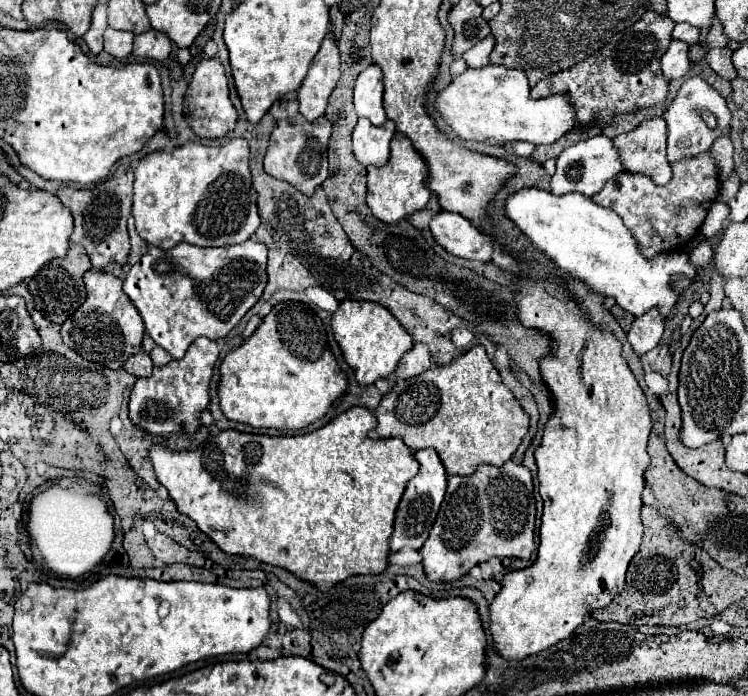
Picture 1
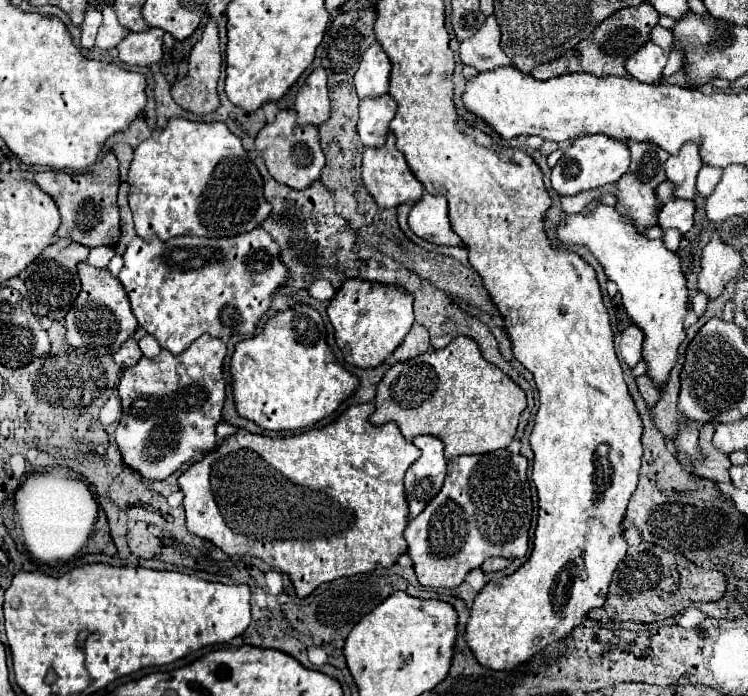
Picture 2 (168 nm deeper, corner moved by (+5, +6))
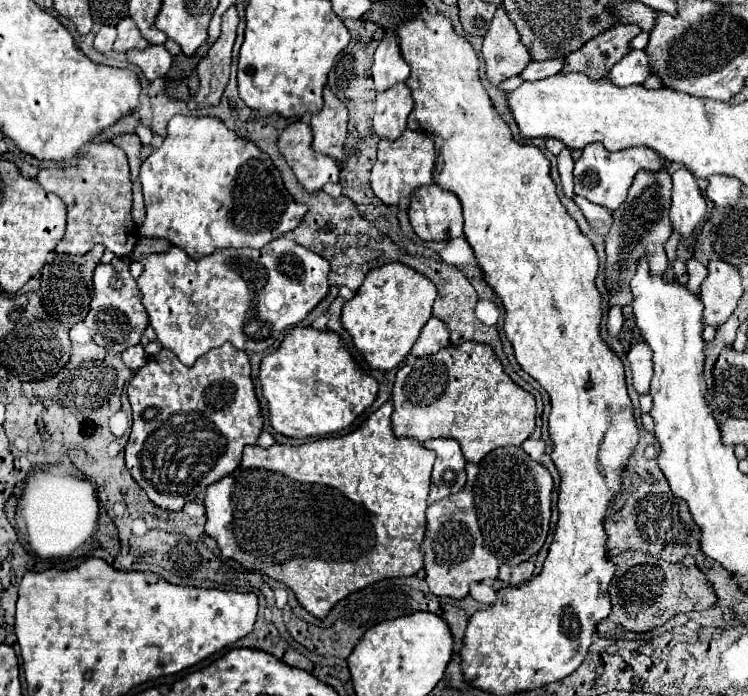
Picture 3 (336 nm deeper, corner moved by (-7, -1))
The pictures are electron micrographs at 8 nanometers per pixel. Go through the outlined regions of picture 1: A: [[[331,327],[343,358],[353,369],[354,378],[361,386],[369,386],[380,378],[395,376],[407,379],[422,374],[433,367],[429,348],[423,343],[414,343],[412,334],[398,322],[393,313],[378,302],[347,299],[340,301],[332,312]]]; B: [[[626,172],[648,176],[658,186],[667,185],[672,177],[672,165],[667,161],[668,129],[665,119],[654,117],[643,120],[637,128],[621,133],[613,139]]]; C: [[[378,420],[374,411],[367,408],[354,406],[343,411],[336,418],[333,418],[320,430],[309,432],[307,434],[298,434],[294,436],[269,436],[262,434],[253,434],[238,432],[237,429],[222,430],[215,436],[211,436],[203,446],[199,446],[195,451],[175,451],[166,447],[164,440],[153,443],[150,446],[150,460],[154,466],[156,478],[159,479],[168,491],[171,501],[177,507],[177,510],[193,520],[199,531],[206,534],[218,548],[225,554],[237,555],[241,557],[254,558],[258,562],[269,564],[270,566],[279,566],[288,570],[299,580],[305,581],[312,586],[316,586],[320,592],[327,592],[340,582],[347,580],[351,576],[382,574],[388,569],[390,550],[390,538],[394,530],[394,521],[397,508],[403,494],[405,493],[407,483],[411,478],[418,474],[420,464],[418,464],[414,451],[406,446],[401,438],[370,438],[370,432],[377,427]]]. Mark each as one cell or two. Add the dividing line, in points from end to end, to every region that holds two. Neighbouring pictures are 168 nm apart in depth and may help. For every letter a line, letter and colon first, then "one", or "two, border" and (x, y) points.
A: two, border (414, 343), (398, 360), (393, 372), (394, 374)
B: one
C: one

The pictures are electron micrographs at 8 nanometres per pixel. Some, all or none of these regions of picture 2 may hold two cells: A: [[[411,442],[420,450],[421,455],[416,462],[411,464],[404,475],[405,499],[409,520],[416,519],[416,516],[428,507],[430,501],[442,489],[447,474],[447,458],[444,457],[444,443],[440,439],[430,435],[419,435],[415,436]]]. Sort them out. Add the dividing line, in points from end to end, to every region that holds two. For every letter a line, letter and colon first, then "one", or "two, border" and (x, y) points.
A: one

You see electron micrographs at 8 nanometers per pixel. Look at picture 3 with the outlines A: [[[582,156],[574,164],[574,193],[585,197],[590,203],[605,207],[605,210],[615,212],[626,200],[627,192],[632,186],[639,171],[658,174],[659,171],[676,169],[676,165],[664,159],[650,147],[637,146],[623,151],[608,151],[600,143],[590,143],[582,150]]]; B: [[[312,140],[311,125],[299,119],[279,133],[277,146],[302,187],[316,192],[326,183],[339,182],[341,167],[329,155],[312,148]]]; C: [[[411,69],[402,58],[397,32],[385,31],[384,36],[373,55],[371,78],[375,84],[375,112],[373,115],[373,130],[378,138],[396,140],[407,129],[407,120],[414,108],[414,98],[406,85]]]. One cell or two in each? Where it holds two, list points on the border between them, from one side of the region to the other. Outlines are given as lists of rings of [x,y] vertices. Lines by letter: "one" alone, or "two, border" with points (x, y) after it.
A: one
B: one
C: two, border (404, 82), (396, 82), (377, 93)

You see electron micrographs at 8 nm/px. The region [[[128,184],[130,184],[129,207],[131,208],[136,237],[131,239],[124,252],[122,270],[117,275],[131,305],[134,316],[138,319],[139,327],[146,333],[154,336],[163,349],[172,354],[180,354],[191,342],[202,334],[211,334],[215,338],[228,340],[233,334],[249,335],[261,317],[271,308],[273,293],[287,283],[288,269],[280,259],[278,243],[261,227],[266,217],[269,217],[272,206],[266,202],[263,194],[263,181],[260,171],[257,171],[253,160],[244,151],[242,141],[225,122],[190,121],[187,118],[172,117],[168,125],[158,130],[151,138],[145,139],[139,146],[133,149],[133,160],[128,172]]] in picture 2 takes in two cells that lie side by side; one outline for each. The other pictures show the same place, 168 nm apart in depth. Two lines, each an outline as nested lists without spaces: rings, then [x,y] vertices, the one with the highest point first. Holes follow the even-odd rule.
[[[172,117],[168,125],[158,130],[151,138],[145,139],[139,146],[133,149],[133,160],[130,163],[128,172],[128,184],[130,184],[129,207],[131,208],[134,228],[136,233],[143,240],[159,240],[168,241],[170,238],[178,236],[193,236],[206,238],[225,238],[236,236],[261,227],[266,217],[269,217],[272,206],[266,202],[263,194],[263,181],[260,171],[257,171],[253,160],[249,158],[247,152],[244,151],[242,141],[236,133],[232,133],[231,129],[225,122],[202,122],[190,121],[187,118]]]
[[[262,227],[225,238],[178,236],[168,241],[143,240],[136,235],[124,252],[122,270],[117,275],[139,327],[154,336],[163,349],[180,354],[202,334],[228,340],[233,334],[249,335],[271,308],[273,293],[287,283],[288,269],[280,259],[278,243]]]

